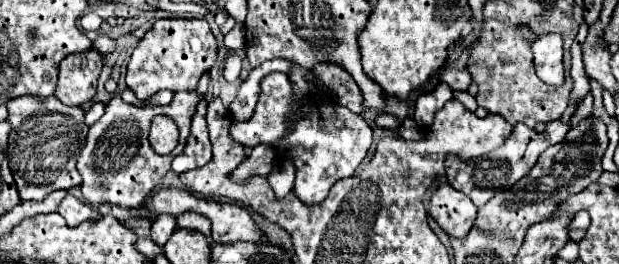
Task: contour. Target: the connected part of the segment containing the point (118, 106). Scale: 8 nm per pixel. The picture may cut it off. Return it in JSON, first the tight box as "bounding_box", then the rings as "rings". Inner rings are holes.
{"bounding_box":[77,73,209,209],"rings":[[[205,73],[199,79],[199,85],[195,89],[175,93],[173,101],[165,107],[159,107],[159,105],[135,107],[125,103],[119,95],[111,97],[111,101],[105,105],[105,115],[89,129],[87,143],[77,161],[77,169],[83,177],[81,191],[85,199],[93,207],[99,207],[103,203],[111,203],[111,205],[127,207],[127,209],[141,207],[151,197],[155,187],[161,185],[163,177],[171,169],[173,157],[177,157],[183,151],[187,135],[189,135],[189,127],[191,127],[191,117],[199,101],[205,97],[207,85],[209,85],[209,73]],[[157,115],[171,117],[179,127],[179,145],[169,155],[155,153],[149,143],[149,127],[153,117]]]}

